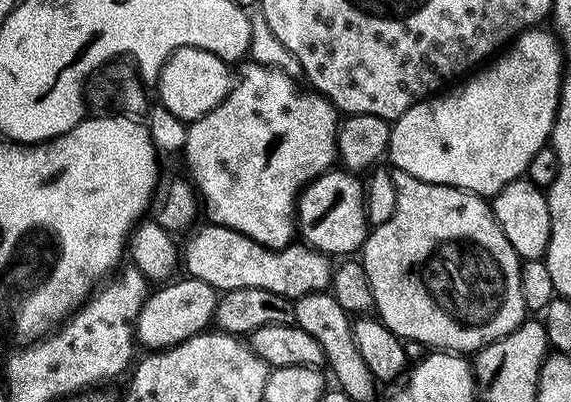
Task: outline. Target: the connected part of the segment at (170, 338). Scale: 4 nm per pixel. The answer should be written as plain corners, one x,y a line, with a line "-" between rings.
182,278
157,287
140,309
134,338
144,346
143,349
150,352
167,350
185,342
190,336
203,333
211,325
219,300
218,292
200,279

